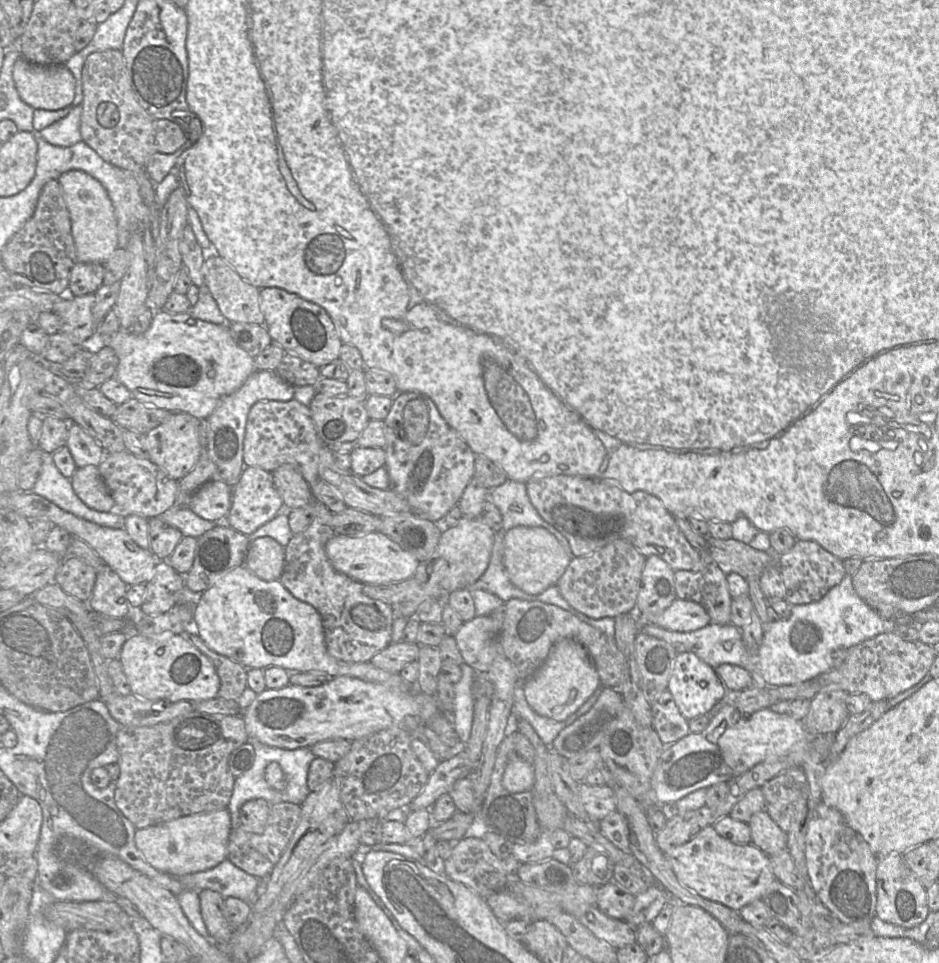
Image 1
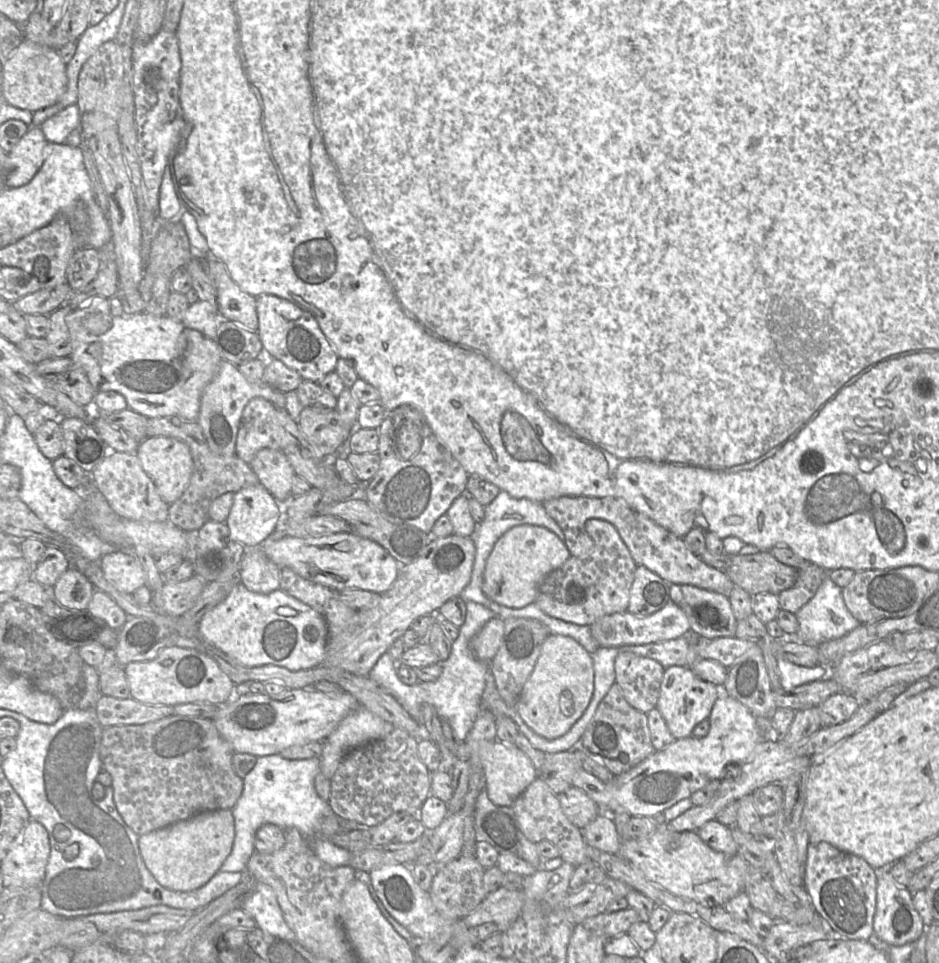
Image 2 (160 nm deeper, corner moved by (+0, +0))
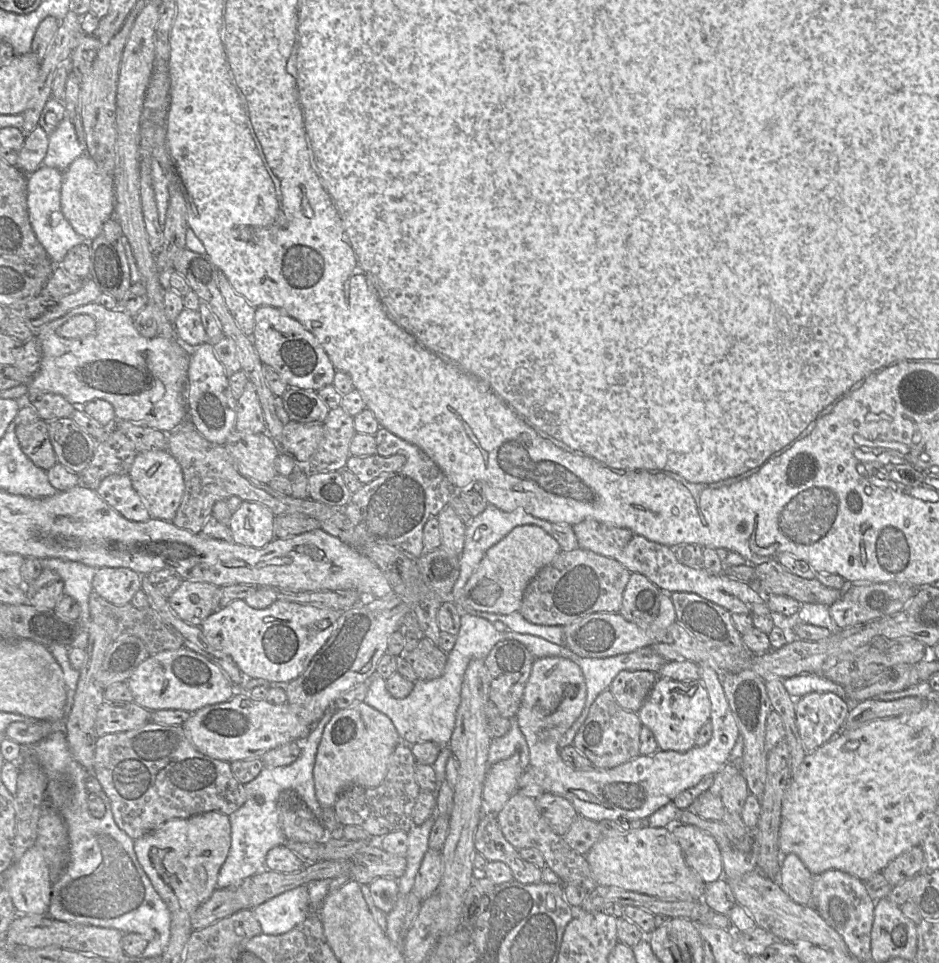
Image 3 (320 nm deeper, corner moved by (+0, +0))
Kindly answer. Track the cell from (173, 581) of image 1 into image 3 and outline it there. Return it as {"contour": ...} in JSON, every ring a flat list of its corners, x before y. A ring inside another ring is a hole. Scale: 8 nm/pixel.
{"contour":[[182,580,169,596,171,610,183,621,200,626,220,607,221,588,205,582]]}

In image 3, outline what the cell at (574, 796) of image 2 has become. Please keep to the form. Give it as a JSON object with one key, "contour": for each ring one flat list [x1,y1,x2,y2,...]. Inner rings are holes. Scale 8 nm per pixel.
{"contour":[[545,792,535,799,536,806,551,829,558,835,565,835,574,820,579,817,572,803,566,798]]}

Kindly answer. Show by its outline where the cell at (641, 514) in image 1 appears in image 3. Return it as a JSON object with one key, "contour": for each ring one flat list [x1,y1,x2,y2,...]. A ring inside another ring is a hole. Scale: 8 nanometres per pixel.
{"contour":[[585,519,572,525,579,548,612,558,631,573,647,577,663,592,692,592,723,607,730,613,771,615,766,597,753,590,748,584,725,576,710,575,704,568,691,568,680,563,674,549,635,534,628,528,610,526,594,519]]}

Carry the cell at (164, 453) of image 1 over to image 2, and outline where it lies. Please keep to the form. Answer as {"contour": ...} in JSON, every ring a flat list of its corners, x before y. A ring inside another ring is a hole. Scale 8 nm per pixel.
{"contour":[[147,437,139,443,135,454,160,497,168,505,176,501,185,490,193,472,193,459,188,445,172,437]]}

